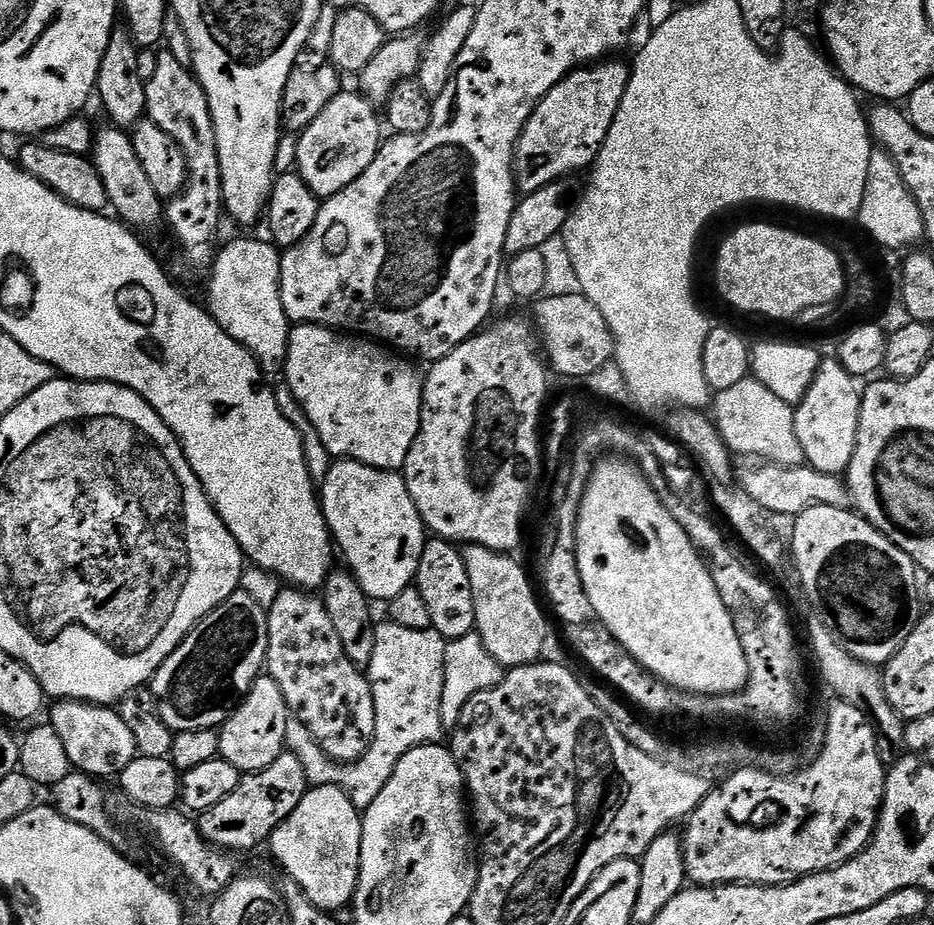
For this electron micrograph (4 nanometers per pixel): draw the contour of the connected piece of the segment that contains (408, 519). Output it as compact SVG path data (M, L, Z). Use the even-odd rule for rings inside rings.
M337 459L319 485L318 499L335 547L339 555L341 552L348 559L347 567L368 595L369 601L387 602L402 594L402 590L413 587L418 574L418 562L422 562L426 529L418 514L418 506L414 506L414 498L410 498L410 490L406 490L406 482L399 471L387 472L357 460Z

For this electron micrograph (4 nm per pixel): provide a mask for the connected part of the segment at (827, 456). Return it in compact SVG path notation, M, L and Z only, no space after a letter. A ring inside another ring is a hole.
M825 359L816 372L810 390L795 405L798 441L807 467L822 474L843 477L854 458L858 426L860 425L860 398L862 388L857 377L851 376L835 359Z

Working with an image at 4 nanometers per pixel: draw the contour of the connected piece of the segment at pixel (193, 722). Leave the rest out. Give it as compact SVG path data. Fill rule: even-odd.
M237 590L192 627L190 634L174 650L174 654L162 662L152 677L150 687L156 695L160 717L173 733L203 728L219 729L247 696L254 681L265 671L267 659L268 613L262 606L258 606L258 602L254 602L254 598L250 598L250 594Z

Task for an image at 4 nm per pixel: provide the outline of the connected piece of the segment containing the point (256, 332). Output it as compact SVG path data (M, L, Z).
M232 240L221 247L212 262L208 280L207 311L234 342L238 342L260 364L265 374L283 373L288 353L290 321L282 306L280 289L281 249L264 240Z

